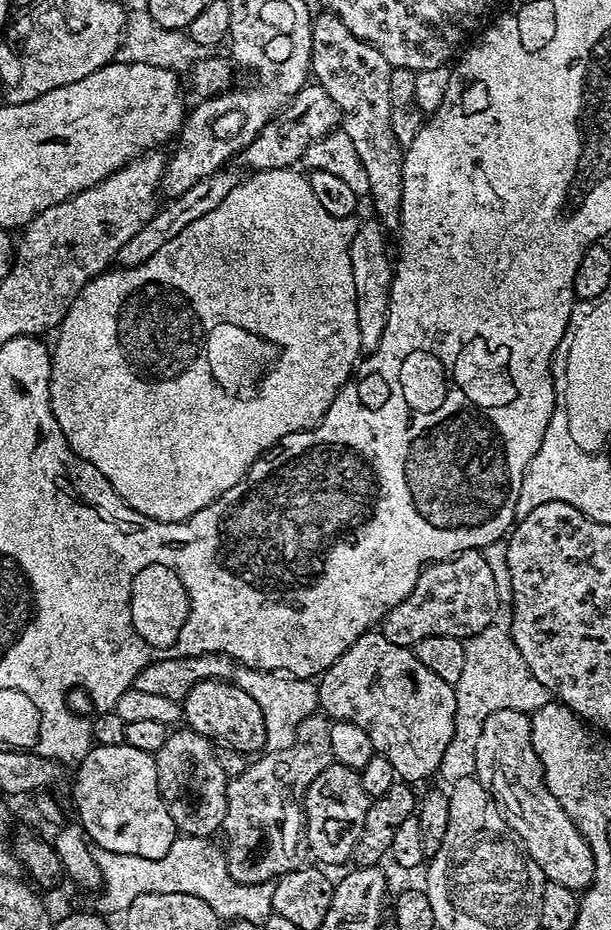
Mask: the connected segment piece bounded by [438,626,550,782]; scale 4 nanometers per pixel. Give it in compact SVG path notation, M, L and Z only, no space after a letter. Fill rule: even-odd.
M500 626L482 630L477 636L467 637L464 649L466 663L462 669L462 678L454 686L456 689L456 709L454 710L454 734L450 738L450 746L446 746L446 754L442 754L442 762L438 776L447 782L455 782L462 778L473 778L478 762L478 738L482 734L482 726L486 726L486 718L498 710L516 708L529 714L536 712L550 702L550 693L534 674L530 674L530 666L522 654L518 654L518 646L514 646L511 635Z

